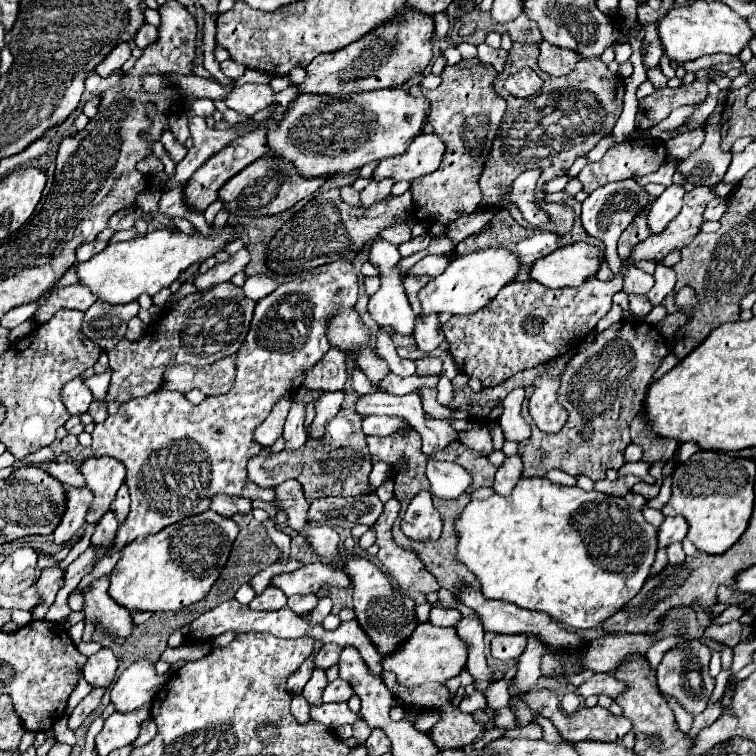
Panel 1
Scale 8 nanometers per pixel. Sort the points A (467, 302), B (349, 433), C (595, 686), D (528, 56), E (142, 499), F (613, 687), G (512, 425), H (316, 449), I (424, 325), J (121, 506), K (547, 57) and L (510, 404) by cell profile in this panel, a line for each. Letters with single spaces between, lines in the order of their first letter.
A
B H
C F
D
E
G L
I
J
K

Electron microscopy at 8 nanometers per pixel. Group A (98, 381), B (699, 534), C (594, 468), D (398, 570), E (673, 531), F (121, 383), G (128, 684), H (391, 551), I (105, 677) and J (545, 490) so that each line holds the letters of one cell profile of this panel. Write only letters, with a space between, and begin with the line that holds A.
A
B
C
D H
E
F
G
I
J

